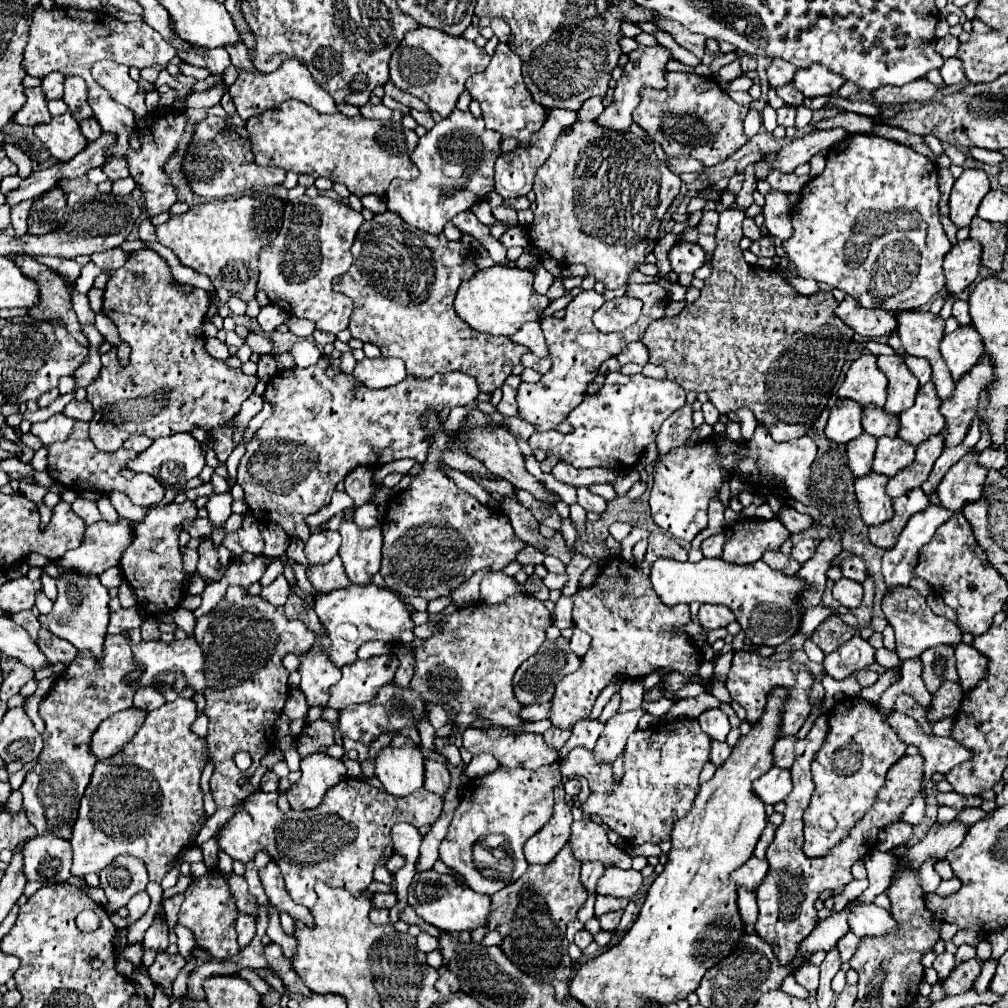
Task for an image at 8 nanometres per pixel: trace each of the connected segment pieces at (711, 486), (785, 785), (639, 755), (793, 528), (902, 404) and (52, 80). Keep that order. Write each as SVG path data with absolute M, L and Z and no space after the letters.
M758 422L754 436L748 440L730 440L728 436L710 436L706 440L700 440L694 446L680 446L668 452L664 462L654 470L654 484L650 492L650 508L652 508L652 520L656 526L666 530L678 540L692 542L692 538L706 528L708 524L708 504L714 500L714 496L720 492L722 484L728 482L730 478L738 476L746 482L748 488L752 488L754 494L776 494L782 500L784 498L794 498L802 504L808 506L818 506L818 508L834 508L834 504L826 502L824 498L818 498L812 492L812 462L816 458L816 442L810 436L804 436L800 440L792 442L774 442L774 438L768 434L766 426Z
M772 768L764 776L760 776L754 784L754 792L760 796L764 804L782 802L794 788L792 774L788 768Z
M680 718L674 722L652 724L646 730L636 730L628 738L626 754L624 754L624 776L620 782L614 782L612 766L608 762L598 762L594 752L584 748L584 746L574 748L564 760L558 762L558 766L560 766L560 774L566 778L580 774L588 780L590 796L580 806L586 814L598 814L608 828L616 830L630 844L644 844L644 842L658 844L662 840L670 840L672 824L676 820L684 818L686 812L690 812L694 796L698 792L698 778L700 778L702 766L708 762L708 758L710 758L710 738L700 730L696 720Z
M782 506L780 510L780 520L784 522L784 526L792 532L792 534L798 534L798 532L806 532L814 526L814 520L808 516L808 514L800 514L796 512L794 508L788 508L788 506Z
M878 356L878 364L880 370L888 376L888 400L884 404L884 410L892 414L908 410L914 404L920 384L918 378L906 368L904 356Z
M50 72L48 76L42 78L42 90L48 100L62 98L62 82L64 82L64 74L60 72Z

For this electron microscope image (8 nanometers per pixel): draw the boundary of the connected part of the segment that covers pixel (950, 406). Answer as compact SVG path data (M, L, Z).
M984 354L976 362L976 366L956 382L952 396L942 402L940 412L944 412L948 430L948 436L944 438L946 446L956 446L964 440L974 416L978 414L980 392L986 390L988 384L992 384L992 376L994 376L992 358Z

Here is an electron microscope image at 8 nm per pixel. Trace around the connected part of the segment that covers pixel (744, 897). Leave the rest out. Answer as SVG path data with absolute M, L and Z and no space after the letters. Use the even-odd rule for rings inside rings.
M738 888L738 910L740 910L740 918L742 922L752 928L758 920L758 904L756 904L756 896L754 892L748 892L746 888Z

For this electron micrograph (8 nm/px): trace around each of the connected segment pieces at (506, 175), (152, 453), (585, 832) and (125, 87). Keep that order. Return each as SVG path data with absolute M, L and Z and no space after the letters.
M550 110L548 112L548 120L544 124L544 128L540 132L536 132L536 136L532 138L532 144L528 148L516 148L512 152L504 152L498 156L496 160L496 192L508 200L508 198L518 198L518 196L526 196L532 190L532 182L534 176L538 172L538 168L546 162L546 158L552 152L552 146L556 142L556 138L560 136L560 132L564 128L568 128L570 124L576 122L576 112L572 110Z
M172 434L166 438L156 438L150 448L140 452L136 458L128 460L128 466L136 472L146 472L154 476L166 488L182 488L190 478L198 476L200 470L206 466L204 454L200 454L200 444L194 440L192 434Z
M594 820L574 821L570 848L578 862L602 862L606 868L632 868L632 858L620 850L618 846L610 844L606 830L596 824Z
M104 60L104 62L96 62L92 66L92 76L94 80L104 86L110 96L128 106L130 110L134 110L138 116L146 116L146 104L144 104L144 88L138 86L138 82L134 82L128 74L128 66L116 64L112 60Z

